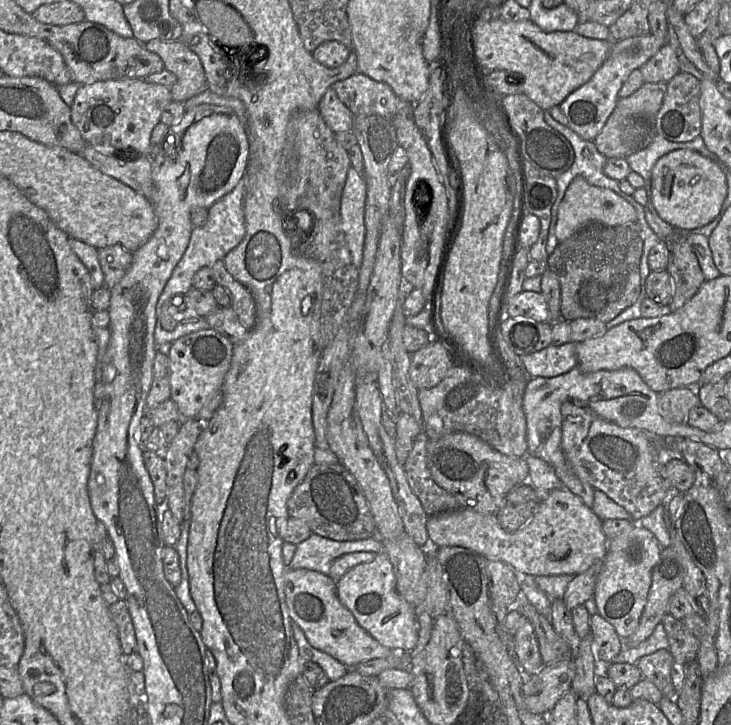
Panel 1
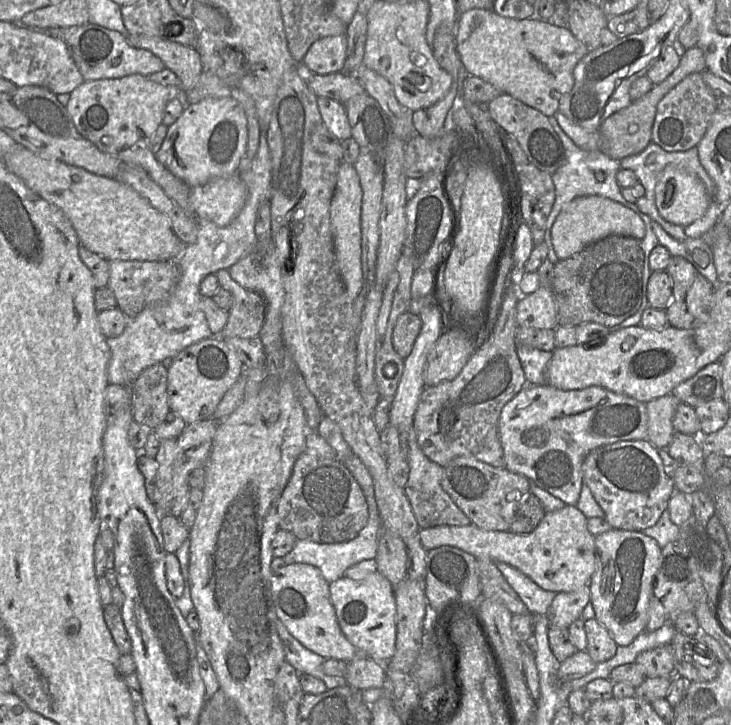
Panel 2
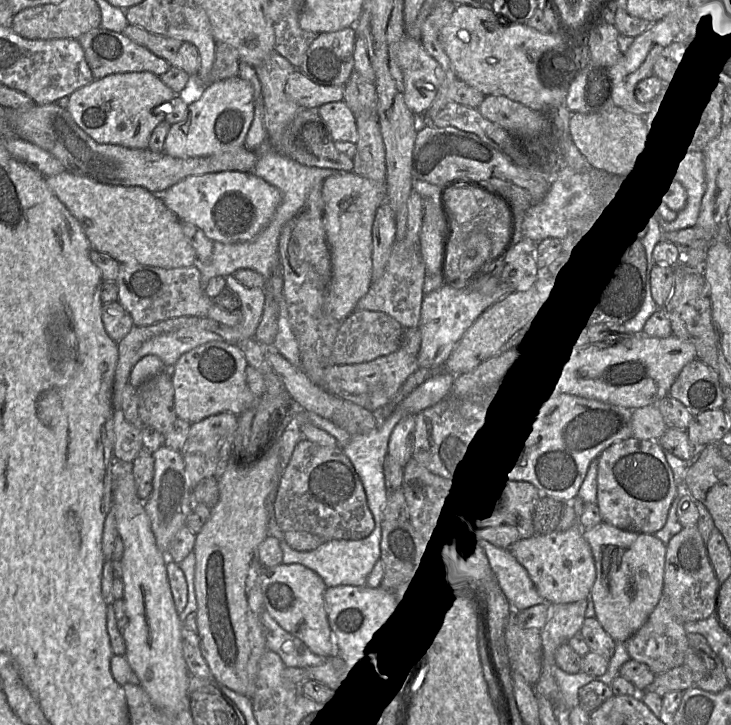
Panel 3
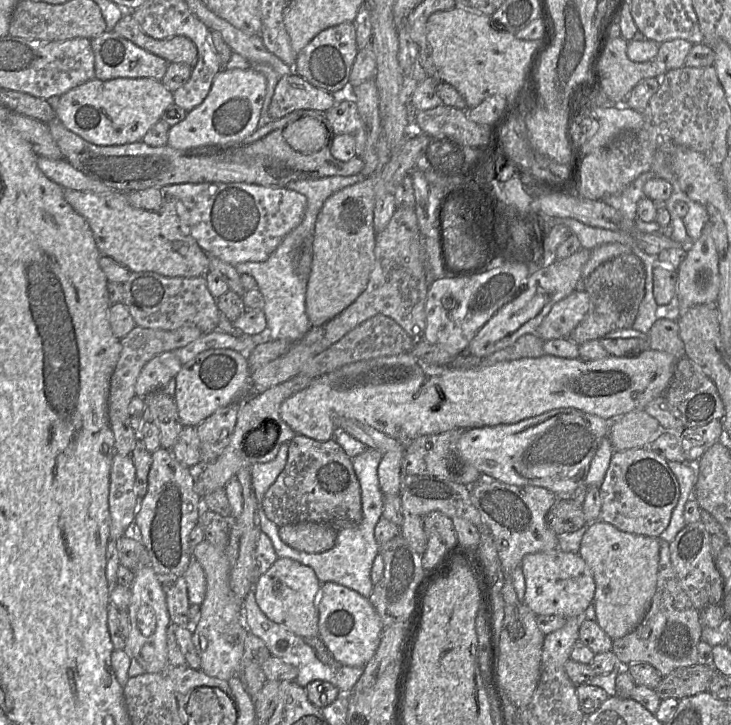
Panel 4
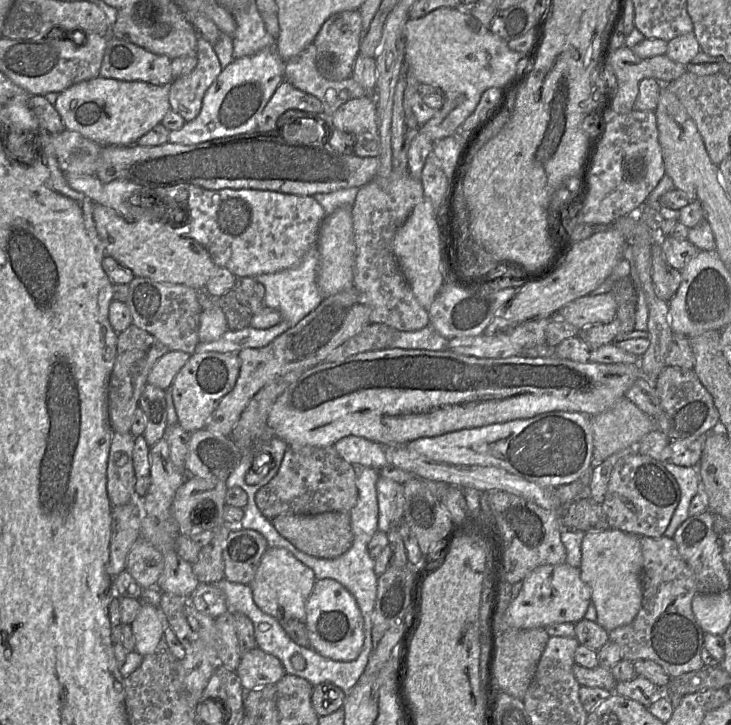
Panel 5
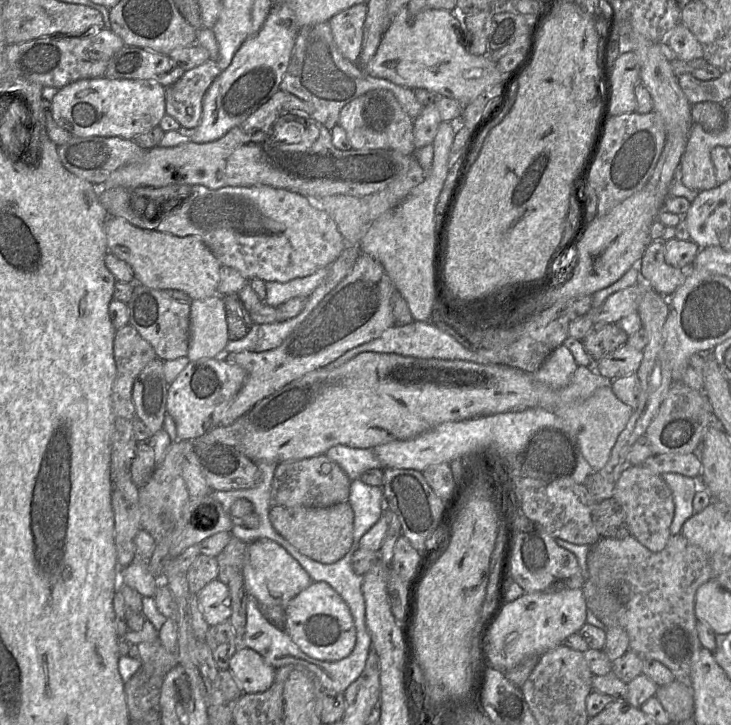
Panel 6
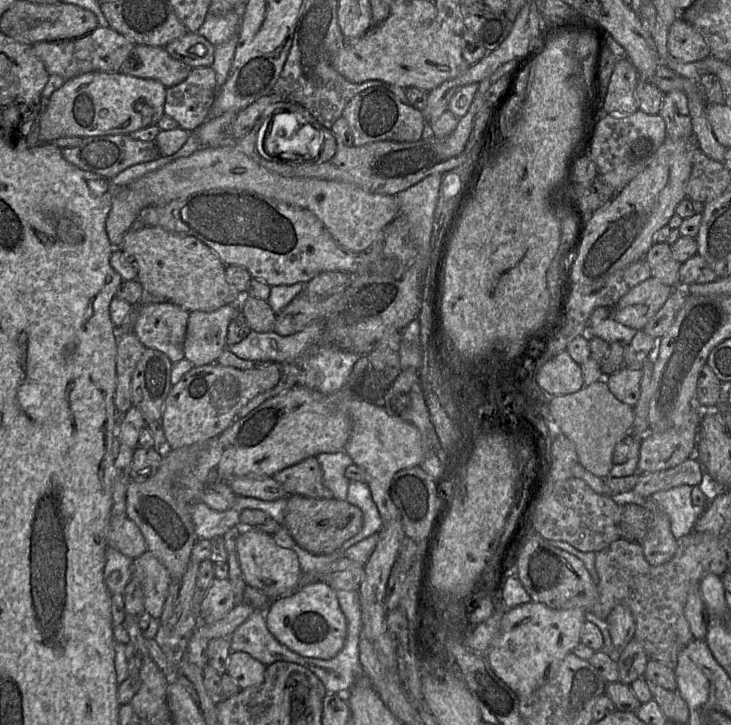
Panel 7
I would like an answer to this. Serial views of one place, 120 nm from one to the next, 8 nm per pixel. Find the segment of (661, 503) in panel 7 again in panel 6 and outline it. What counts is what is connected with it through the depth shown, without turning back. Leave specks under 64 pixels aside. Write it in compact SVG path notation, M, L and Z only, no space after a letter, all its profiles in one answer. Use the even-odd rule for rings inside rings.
M672 472L664 473L661 477L673 494L675 509L670 532L677 535L681 533L684 522L695 514L692 504L696 493L694 478Z

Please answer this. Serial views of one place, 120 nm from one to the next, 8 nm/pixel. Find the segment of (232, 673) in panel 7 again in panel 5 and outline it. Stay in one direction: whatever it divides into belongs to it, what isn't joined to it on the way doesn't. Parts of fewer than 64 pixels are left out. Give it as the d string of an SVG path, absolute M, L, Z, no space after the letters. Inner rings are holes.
M258 647L241 655L236 673L246 691L274 684L286 674L277 657Z

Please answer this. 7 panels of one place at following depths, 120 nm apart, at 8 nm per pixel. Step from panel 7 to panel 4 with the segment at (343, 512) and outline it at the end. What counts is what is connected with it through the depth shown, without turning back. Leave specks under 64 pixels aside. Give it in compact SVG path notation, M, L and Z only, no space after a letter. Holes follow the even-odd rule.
M302 522L279 527L281 540L306 553L323 553L336 543L338 530L326 523Z

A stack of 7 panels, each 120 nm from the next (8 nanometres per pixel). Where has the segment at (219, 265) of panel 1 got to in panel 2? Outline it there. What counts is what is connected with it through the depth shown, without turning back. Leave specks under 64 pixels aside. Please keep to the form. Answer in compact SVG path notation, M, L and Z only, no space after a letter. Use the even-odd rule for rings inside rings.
M220 269L215 274L220 287L233 296L227 324L219 337L258 337L265 318L265 300L262 295L239 285L231 278L227 269Z

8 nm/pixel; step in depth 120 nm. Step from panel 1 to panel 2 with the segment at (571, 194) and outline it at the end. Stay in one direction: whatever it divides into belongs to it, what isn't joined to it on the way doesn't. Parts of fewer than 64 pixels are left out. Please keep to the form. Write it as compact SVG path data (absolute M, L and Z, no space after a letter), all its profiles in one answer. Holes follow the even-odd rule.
M592 195L577 197L561 209L552 227L551 239L557 257L564 260L607 236L622 235L642 240L645 232L643 220L634 211L611 199Z

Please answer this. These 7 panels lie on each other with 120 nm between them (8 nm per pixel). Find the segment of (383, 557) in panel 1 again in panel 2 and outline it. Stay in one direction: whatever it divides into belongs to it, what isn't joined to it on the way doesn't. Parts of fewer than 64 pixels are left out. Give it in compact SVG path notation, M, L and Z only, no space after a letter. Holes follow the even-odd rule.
M375 571L362 580L343 576L330 583L330 597L345 637L356 648L385 669L395 653L396 601L392 584Z

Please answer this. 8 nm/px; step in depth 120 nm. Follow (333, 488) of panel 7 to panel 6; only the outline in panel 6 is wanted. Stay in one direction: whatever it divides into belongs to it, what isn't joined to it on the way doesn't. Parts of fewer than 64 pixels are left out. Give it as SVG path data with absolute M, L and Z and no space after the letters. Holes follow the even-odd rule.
M337 445L329 449L325 455L337 463L351 481L358 479L366 470L383 469L382 463L375 455L373 448L352 448Z

